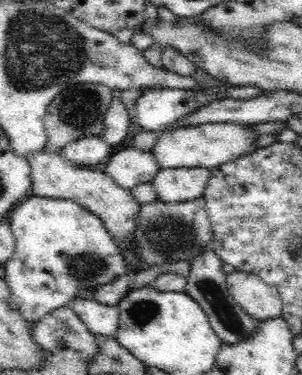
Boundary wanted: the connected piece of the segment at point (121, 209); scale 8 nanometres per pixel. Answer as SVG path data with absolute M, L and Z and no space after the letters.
M33 152L26 157L31 166L32 186L31 192L35 196L46 198L65 198L77 202L81 207L87 209L90 213L103 223L105 230L114 238L116 245L120 247L123 253L129 273L139 275L147 270L148 267L142 265L142 261L137 258L137 244L135 244L135 235L137 235L137 219L141 211L141 203L133 196L130 190L123 189L115 183L112 177L109 177L101 168L81 168L70 162L63 153L56 152Z

